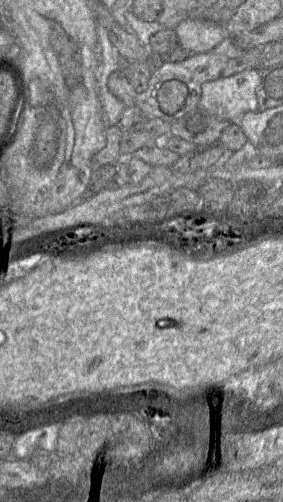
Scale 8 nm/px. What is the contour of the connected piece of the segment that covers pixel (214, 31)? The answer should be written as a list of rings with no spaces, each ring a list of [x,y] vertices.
[[[186,19],[175,28],[178,44],[191,54],[211,52],[227,35],[226,26]]]

